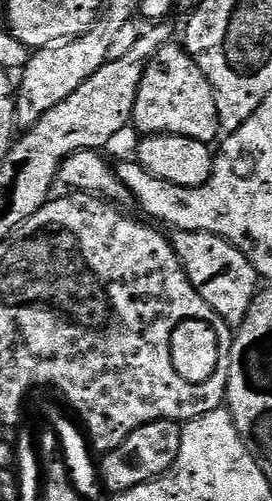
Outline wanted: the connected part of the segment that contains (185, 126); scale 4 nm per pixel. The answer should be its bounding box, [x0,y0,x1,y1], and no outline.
[132,44,222,144]

